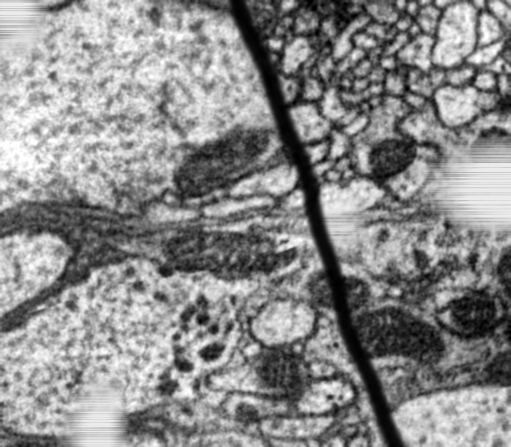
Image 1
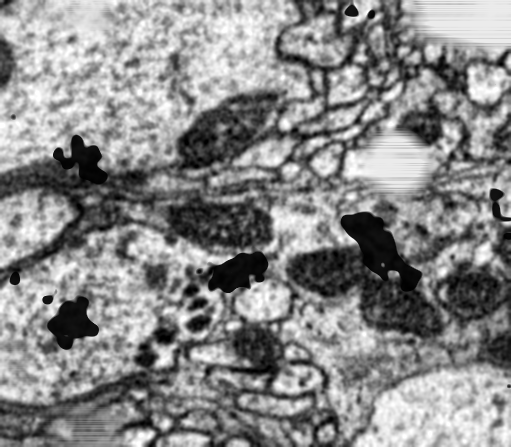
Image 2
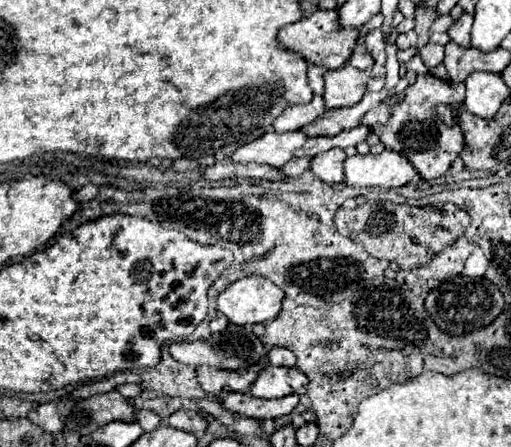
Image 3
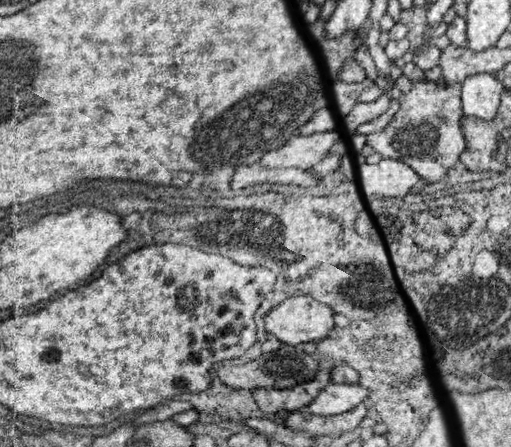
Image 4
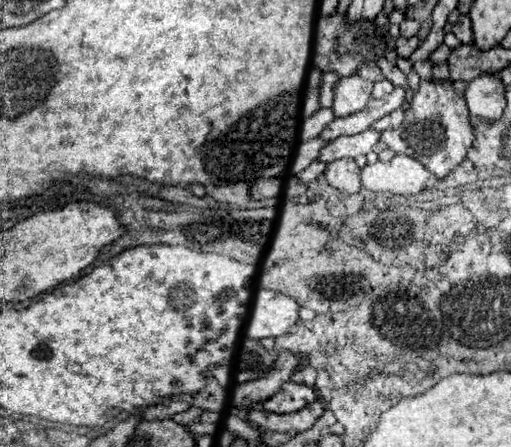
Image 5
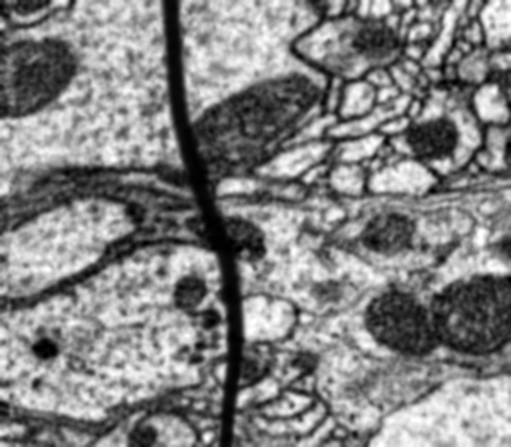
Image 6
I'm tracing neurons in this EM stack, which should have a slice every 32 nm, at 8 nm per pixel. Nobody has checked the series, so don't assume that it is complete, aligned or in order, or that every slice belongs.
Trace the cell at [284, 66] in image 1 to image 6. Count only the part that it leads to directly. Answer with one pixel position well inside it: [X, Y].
[375, 5]

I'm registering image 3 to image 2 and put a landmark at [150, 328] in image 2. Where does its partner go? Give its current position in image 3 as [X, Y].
[136, 323]

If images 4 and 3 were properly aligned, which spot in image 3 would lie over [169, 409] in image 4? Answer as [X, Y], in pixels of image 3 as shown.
[117, 381]

